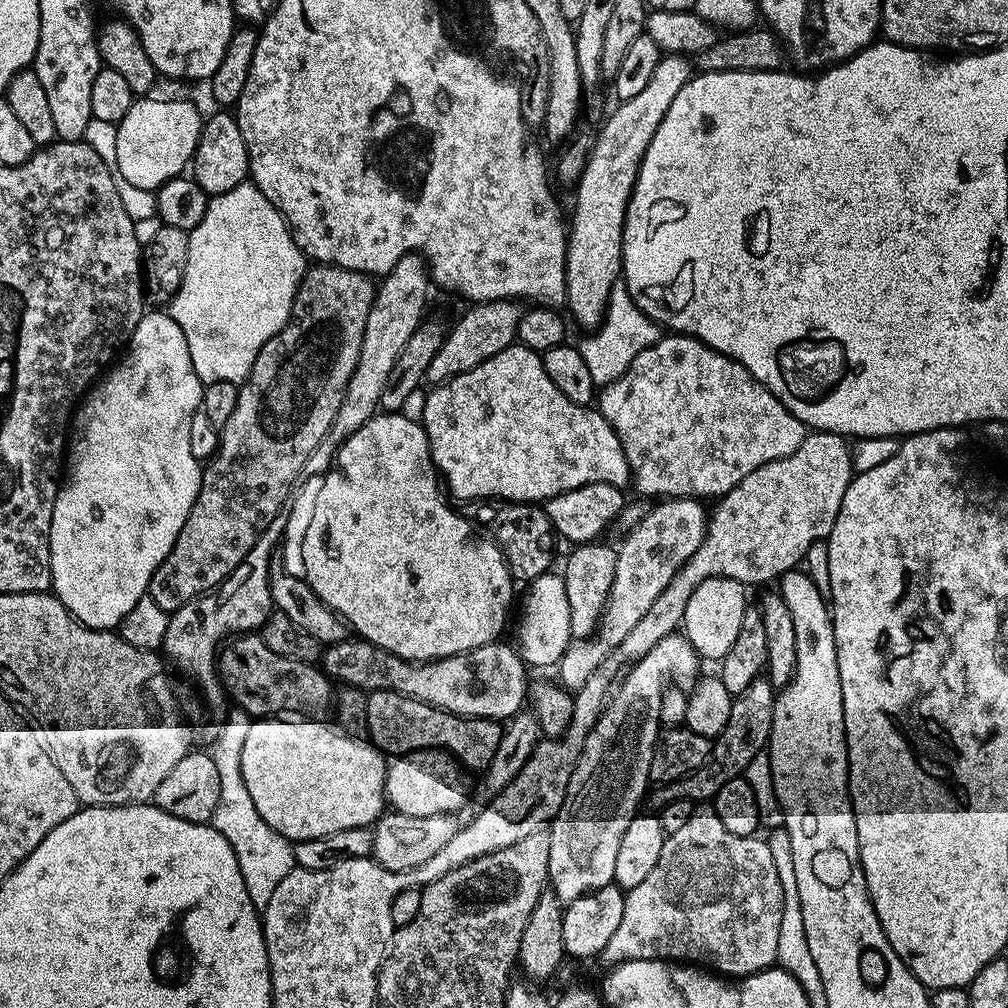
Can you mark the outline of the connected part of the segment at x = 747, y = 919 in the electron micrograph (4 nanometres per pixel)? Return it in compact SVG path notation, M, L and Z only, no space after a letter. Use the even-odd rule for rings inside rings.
M714 810L708 812L693 811L690 822L686 822L678 830L667 833L664 837L662 854L658 857L658 863L654 865L654 870L638 882L638 886L627 889L624 898L624 909L622 910L622 923L618 925L618 930L606 942L602 956L609 960L609 965L615 966L626 960L666 960L669 962L695 962L708 970L715 970L728 978L739 978L742 976L752 976L756 972L761 972L764 968L771 968L776 964L778 954L778 929L782 922L782 882L778 882L778 870L774 866L774 857L770 855L770 846L767 839L759 835L739 836L730 834L726 826L718 818Z

